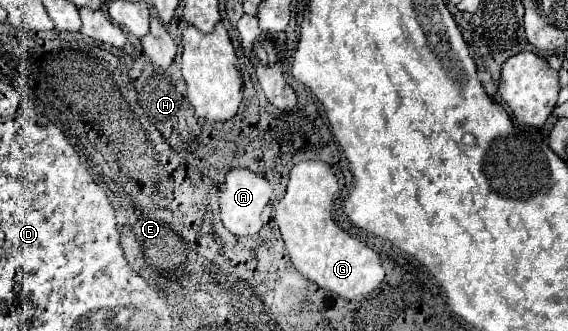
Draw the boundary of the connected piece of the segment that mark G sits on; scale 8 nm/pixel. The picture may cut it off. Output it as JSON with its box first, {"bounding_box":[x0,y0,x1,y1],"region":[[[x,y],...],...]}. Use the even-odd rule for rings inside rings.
{"bounding_box":[274,161,384,299],"region":[[[302,161],[290,171],[288,189],[276,207],[274,221],[280,229],[286,251],[292,257],[292,265],[304,277],[332,293],[342,295],[344,299],[354,299],[372,293],[384,281],[384,269],[378,255],[370,247],[334,225],[331,213],[336,191],[336,175],[326,163]]]}

